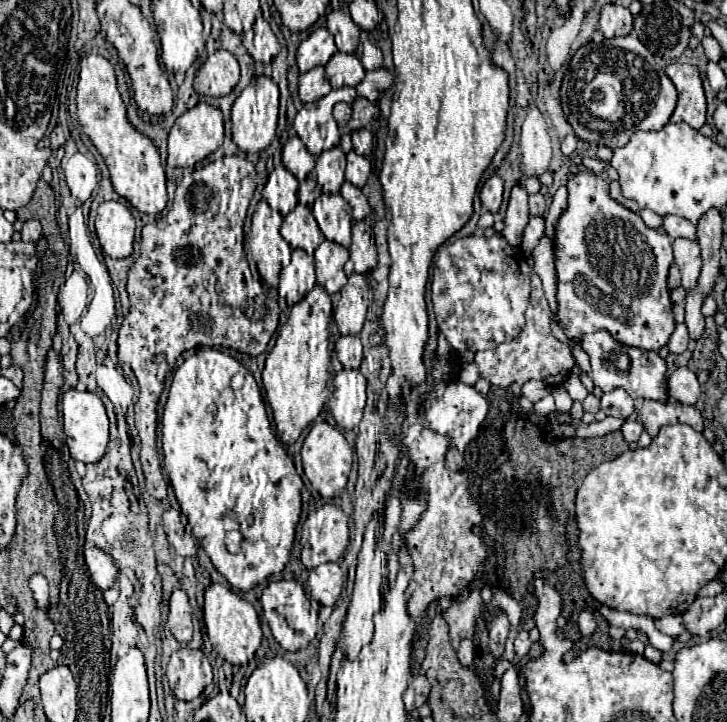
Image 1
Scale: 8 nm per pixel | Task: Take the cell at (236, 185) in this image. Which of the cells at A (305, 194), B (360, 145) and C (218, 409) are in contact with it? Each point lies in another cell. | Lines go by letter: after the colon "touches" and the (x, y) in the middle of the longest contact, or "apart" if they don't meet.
A: apart
B: apart
C: touches (164, 471)

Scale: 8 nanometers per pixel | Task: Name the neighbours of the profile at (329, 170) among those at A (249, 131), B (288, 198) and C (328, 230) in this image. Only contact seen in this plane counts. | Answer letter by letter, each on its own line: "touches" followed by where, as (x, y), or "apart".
A: apart
B: apart
C: touches (330, 192)

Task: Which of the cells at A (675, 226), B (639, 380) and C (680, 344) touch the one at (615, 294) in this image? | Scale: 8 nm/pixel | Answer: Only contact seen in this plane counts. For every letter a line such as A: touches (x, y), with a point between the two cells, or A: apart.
A: touches (666, 233)
B: touches (618, 340)
C: touches (671, 334)

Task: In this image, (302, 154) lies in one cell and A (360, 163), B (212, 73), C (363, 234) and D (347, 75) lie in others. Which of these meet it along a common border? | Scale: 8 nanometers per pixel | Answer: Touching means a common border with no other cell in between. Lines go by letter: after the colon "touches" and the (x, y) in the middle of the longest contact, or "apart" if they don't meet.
A: apart
B: apart
C: apart
D: apart

